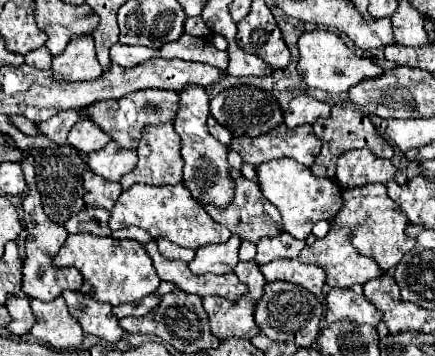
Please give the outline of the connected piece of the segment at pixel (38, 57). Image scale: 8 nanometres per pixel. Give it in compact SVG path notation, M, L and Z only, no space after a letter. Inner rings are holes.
M41 46L41 48L37 48L37 50L33 50L33 52L29 52L27 56L25 56L25 64L29 64L29 66L35 66L35 68L39 68L39 70L49 70L51 68L51 52L47 50L47 46Z

